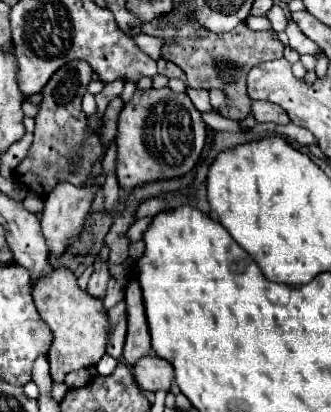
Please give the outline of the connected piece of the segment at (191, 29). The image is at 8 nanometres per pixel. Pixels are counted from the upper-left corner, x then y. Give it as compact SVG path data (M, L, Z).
M156 22L144 24L144 32L150 36L164 38L168 44L162 48L162 58L180 66L188 76L190 88L220 88L226 94L226 104L218 108L218 112L230 120L242 122L250 114L252 102L248 102L246 94L246 76L252 66L258 66L268 60L276 60L282 56L284 46L276 38L276 32L254 32L246 26L246 22L236 26L236 32L226 34L212 34L202 26L188 22L180 24L178 28L172 26L156 26Z

